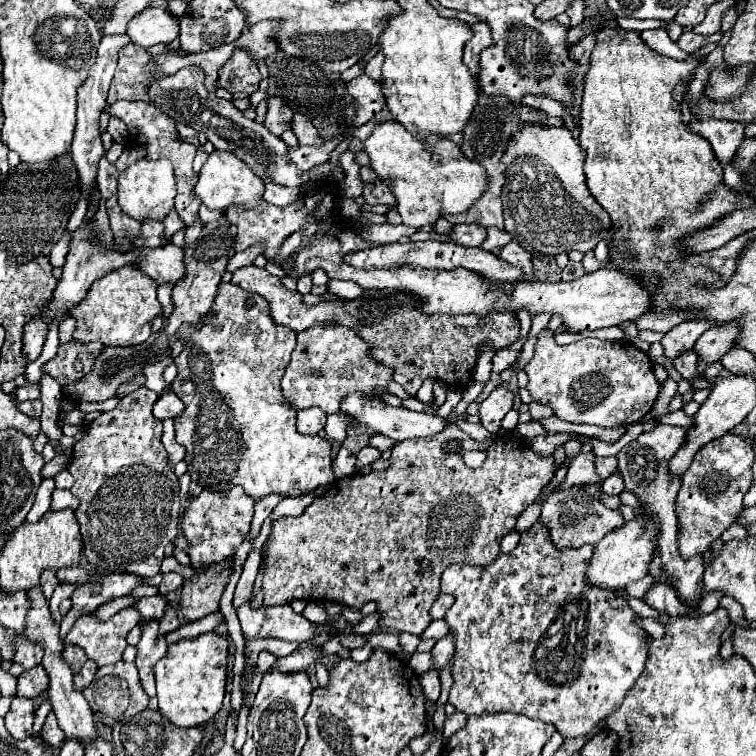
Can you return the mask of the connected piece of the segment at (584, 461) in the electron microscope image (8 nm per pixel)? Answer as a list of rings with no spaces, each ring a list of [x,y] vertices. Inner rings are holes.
[[[581,453],[572,460],[564,486],[574,486],[574,484],[596,484],[600,482],[600,478],[596,476],[594,463],[591,458],[591,453]]]

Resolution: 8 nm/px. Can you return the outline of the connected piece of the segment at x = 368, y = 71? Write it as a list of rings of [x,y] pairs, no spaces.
[[[376,54],[376,56],[374,56],[374,58],[372,58],[368,64],[366,64],[366,68],[364,68],[364,74],[380,82],[380,68],[382,68],[382,62],[384,62],[382,54]]]

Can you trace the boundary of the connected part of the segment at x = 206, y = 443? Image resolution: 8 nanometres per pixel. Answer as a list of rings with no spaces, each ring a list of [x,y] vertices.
[[[220,284],[216,300],[210,308],[212,316],[206,322],[198,322],[198,324],[182,324],[178,330],[178,336],[188,338],[184,350],[174,358],[174,364],[178,366],[178,374],[172,382],[172,392],[184,402],[184,412],[180,418],[174,420],[174,430],[176,430],[176,442],[182,444],[186,448],[186,464],[188,464],[188,474],[192,476],[192,480],[196,480],[202,488],[210,488],[210,490],[224,490],[226,484],[234,486],[240,484],[246,494],[250,494],[252,498],[262,498],[266,494],[288,494],[288,496],[298,496],[300,492],[318,488],[318,486],[326,486],[330,482],[334,482],[334,472],[332,472],[332,458],[330,458],[330,442],[326,438],[320,436],[304,436],[298,434],[296,430],[296,410],[286,402],[286,398],[282,396],[280,390],[280,380],[286,372],[286,364],[290,362],[290,354],[296,346],[296,332],[280,326],[272,320],[270,316],[270,308],[266,304],[266,300],[262,300],[262,296],[254,294],[254,292],[246,292],[234,284]]]

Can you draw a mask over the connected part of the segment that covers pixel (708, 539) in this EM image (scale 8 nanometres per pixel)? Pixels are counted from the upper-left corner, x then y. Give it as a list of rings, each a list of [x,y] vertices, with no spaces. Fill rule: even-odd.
[[[724,434],[722,438],[716,438],[708,444],[704,444],[704,448],[700,448],[694,454],[692,464],[688,466],[688,470],[682,474],[682,488],[678,492],[676,498],[676,512],[678,512],[678,520],[680,520],[680,538],[678,538],[678,548],[680,554],[684,558],[692,558],[696,554],[704,554],[710,544],[728,528],[736,522],[738,514],[742,512],[742,498],[748,492],[748,488],[752,486],[752,470],[750,464],[754,462],[754,450],[748,442],[744,442],[740,436],[736,434]]]

